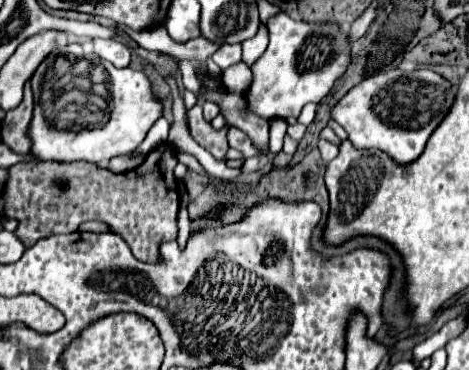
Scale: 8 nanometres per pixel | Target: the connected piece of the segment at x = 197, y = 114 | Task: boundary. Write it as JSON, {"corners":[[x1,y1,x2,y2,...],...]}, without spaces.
{"corners":[[196,105,194,109,188,111,188,121,190,121,190,133,196,139,200,147,206,147,214,159,222,159,228,151,228,125,224,125,220,131,214,129,204,117,202,117,202,105]]}

